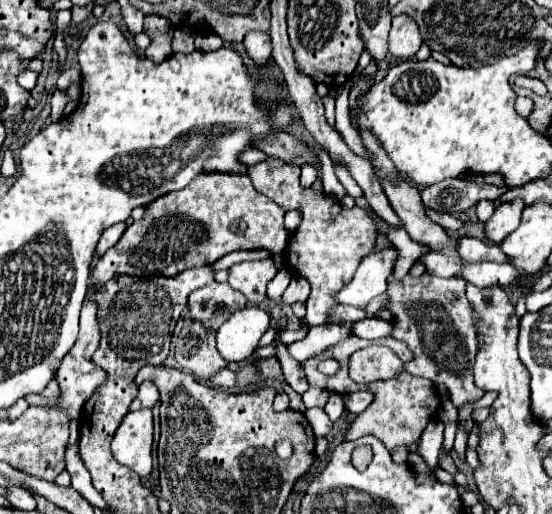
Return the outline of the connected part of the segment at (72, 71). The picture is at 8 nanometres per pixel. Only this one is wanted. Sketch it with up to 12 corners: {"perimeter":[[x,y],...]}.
{"perimeter":[[65,68],[56,83],[57,89],[67,90],[73,82],[80,82],[78,68]]}

